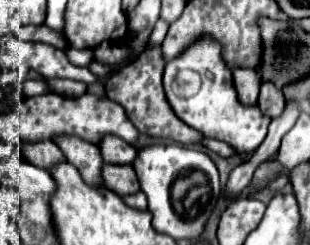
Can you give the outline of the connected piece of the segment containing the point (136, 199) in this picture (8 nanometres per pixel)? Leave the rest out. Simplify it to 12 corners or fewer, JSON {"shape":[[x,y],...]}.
{"shape":[[144,192],[122,196],[122,200],[138,210],[146,210]]}

